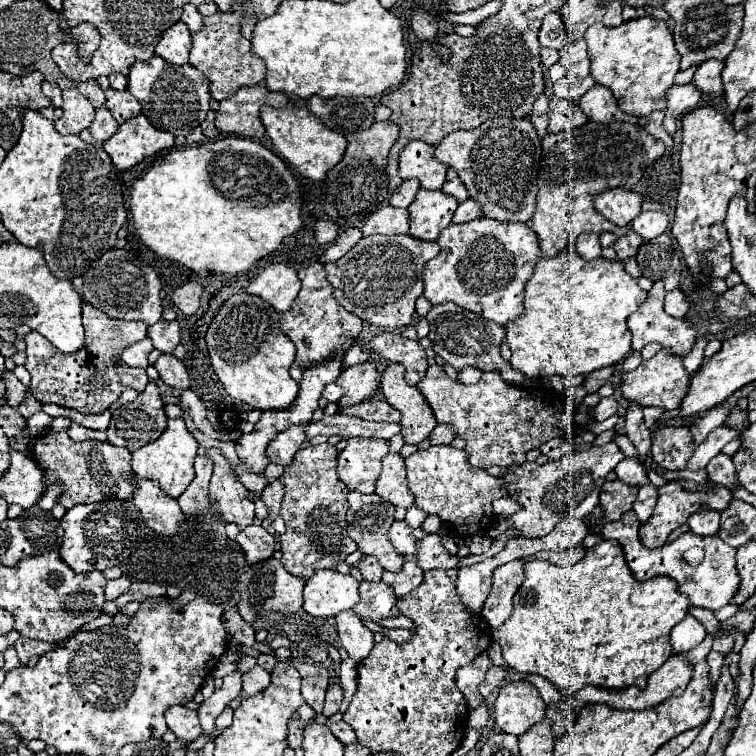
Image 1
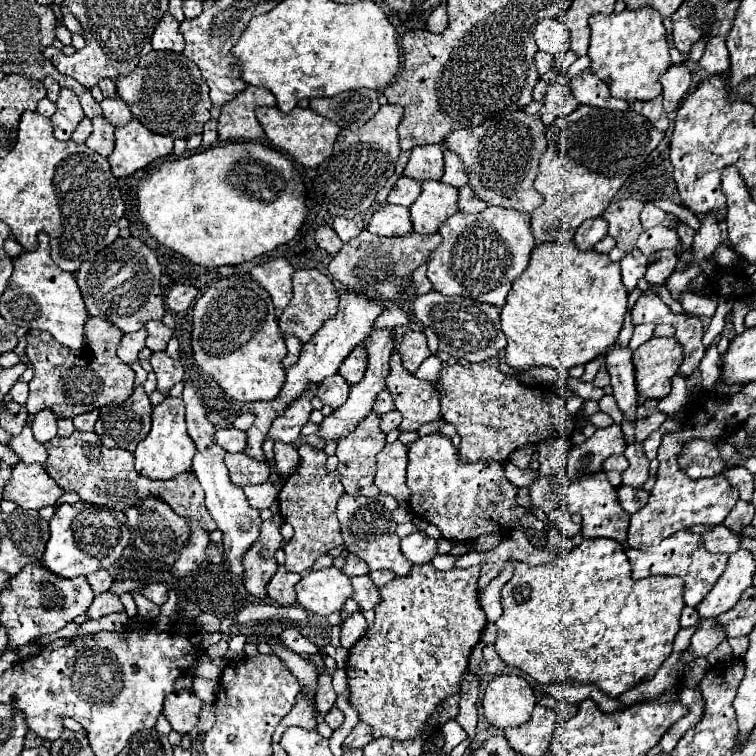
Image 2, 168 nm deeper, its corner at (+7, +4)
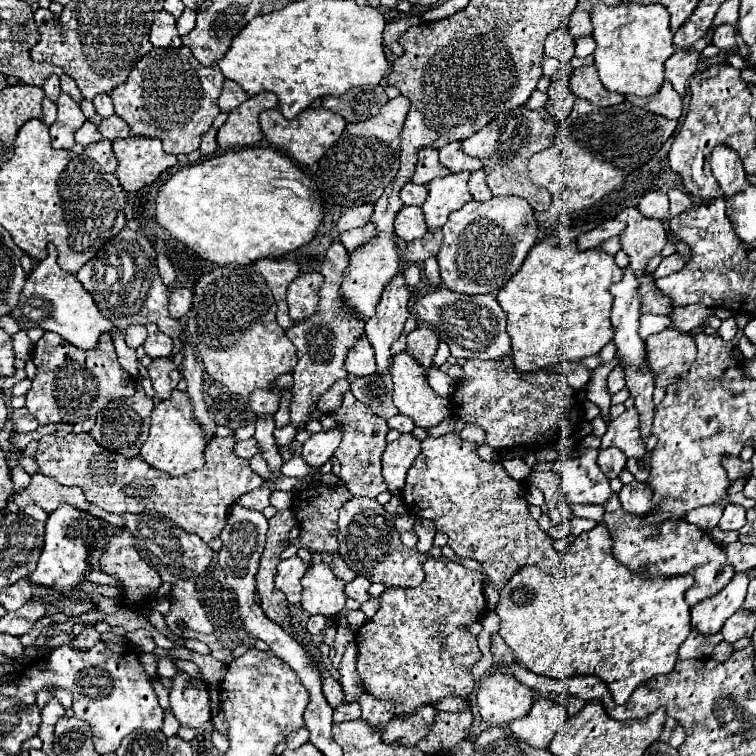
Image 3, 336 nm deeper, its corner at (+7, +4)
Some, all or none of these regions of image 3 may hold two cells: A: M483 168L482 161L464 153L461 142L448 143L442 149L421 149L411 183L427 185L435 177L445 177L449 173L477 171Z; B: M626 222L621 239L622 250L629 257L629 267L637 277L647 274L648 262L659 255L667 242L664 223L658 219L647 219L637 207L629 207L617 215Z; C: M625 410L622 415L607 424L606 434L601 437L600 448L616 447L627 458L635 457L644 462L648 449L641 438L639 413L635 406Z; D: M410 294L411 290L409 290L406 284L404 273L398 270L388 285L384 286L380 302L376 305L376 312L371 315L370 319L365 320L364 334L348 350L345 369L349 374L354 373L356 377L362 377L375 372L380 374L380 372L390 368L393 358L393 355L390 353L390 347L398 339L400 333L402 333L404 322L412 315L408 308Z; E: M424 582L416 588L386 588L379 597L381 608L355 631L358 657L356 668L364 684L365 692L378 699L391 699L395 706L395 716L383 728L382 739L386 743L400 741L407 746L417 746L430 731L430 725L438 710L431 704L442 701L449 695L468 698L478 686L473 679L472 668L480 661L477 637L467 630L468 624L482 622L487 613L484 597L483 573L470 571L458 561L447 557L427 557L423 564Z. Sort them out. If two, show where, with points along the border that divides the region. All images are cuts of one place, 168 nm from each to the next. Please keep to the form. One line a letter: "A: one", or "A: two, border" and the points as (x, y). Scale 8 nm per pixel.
A: two, border (439, 150), (439, 161), (451, 172)
B: one
C: one
D: two, border (364, 333), (374, 352), (377, 371)
E: two, border (430, 704), (420, 705), (411, 713), (395, 716)

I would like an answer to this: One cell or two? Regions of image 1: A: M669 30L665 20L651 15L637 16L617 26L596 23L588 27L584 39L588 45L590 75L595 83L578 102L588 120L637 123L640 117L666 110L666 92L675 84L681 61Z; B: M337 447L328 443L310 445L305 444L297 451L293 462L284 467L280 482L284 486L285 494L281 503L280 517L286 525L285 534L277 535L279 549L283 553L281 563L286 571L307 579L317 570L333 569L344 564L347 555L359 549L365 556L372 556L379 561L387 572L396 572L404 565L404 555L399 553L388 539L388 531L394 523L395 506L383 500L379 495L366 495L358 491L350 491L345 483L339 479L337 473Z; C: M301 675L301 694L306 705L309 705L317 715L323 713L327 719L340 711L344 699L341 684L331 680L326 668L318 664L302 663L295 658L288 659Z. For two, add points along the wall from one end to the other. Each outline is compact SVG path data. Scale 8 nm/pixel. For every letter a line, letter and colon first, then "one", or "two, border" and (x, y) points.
A: two, border (595, 83), (597, 82), (605, 86), (612, 93), (617, 105), (622, 110), (638, 117)
B: two, border (350, 491), (347, 496), (348, 506), (346, 508), (345, 520), (348, 536), (358, 548)
C: two, border (331, 680), (324, 694), (322, 712)

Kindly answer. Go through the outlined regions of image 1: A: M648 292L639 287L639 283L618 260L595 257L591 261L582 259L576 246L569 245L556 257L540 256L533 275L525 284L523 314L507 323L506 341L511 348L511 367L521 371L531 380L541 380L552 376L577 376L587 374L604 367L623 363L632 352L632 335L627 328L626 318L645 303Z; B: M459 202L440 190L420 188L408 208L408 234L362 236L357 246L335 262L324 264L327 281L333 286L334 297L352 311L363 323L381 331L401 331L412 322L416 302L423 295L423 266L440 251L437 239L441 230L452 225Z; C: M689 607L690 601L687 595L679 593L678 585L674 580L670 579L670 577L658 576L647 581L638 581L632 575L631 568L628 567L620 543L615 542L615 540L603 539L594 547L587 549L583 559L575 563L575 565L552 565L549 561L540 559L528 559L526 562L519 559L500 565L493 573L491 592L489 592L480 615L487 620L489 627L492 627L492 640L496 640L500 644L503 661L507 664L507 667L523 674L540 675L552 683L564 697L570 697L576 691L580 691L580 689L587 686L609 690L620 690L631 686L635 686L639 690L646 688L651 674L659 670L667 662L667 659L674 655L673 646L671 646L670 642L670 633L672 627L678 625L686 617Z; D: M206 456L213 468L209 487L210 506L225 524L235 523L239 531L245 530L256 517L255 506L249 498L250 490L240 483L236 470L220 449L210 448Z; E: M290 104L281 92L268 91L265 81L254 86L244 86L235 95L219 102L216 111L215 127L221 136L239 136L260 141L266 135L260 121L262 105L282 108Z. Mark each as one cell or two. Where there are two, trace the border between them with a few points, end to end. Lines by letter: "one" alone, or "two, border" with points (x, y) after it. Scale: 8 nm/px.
A: one
B: two, border (408, 234), (417, 238), (435, 241)
C: two, border (525, 562), (522, 565), (523, 578), (511, 599), (510, 615), (492, 629)
D: one
E: one

